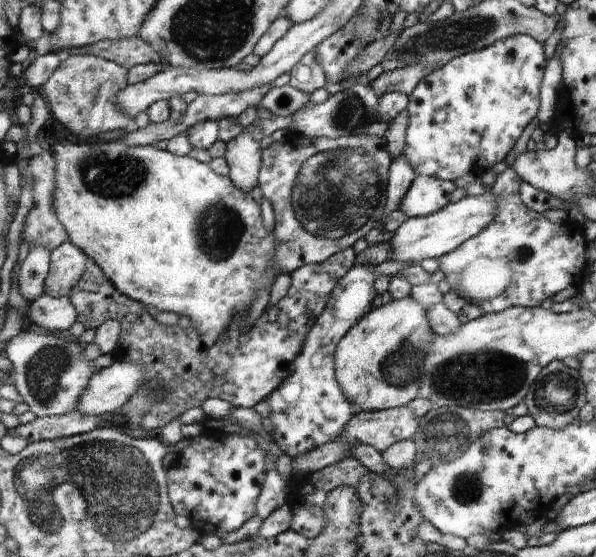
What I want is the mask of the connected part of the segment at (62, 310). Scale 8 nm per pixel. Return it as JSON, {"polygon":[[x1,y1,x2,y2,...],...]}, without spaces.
{"polygon":[[44,294,31,304,29,317,48,332,68,334,79,315,71,297,55,298]]}

